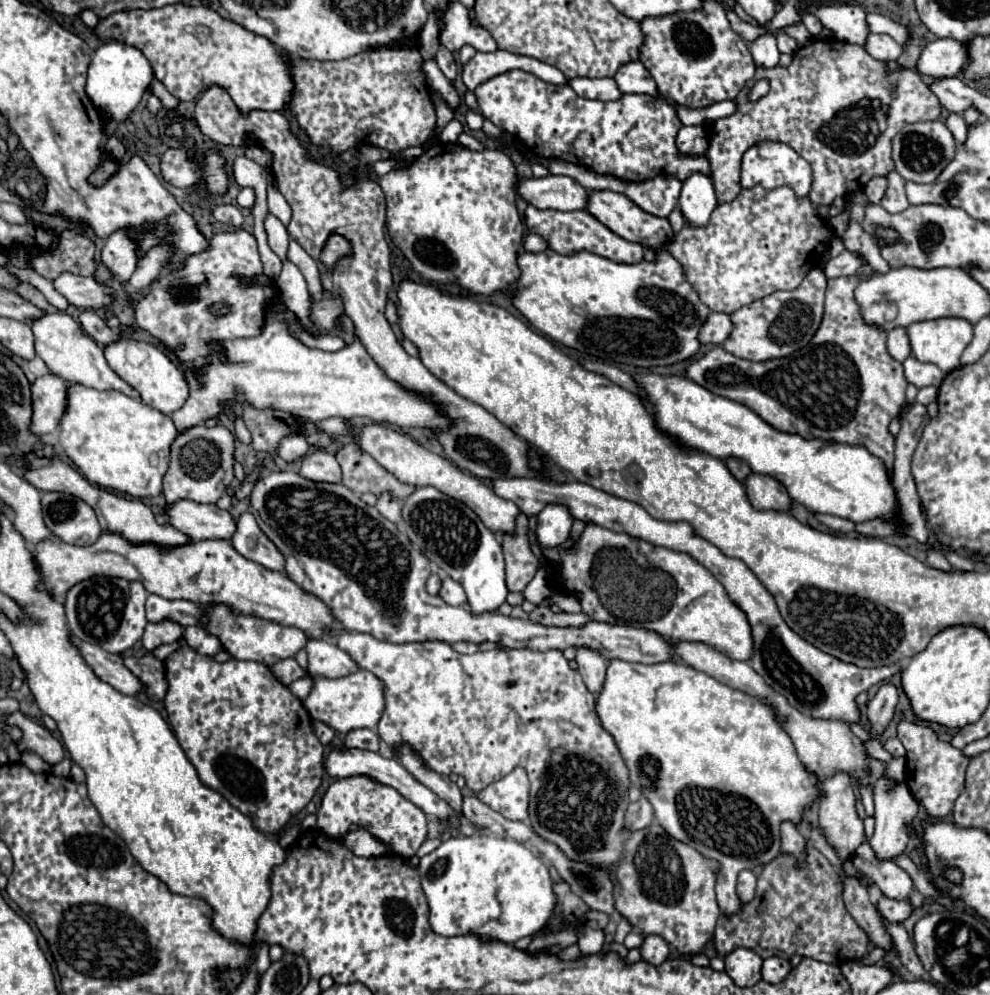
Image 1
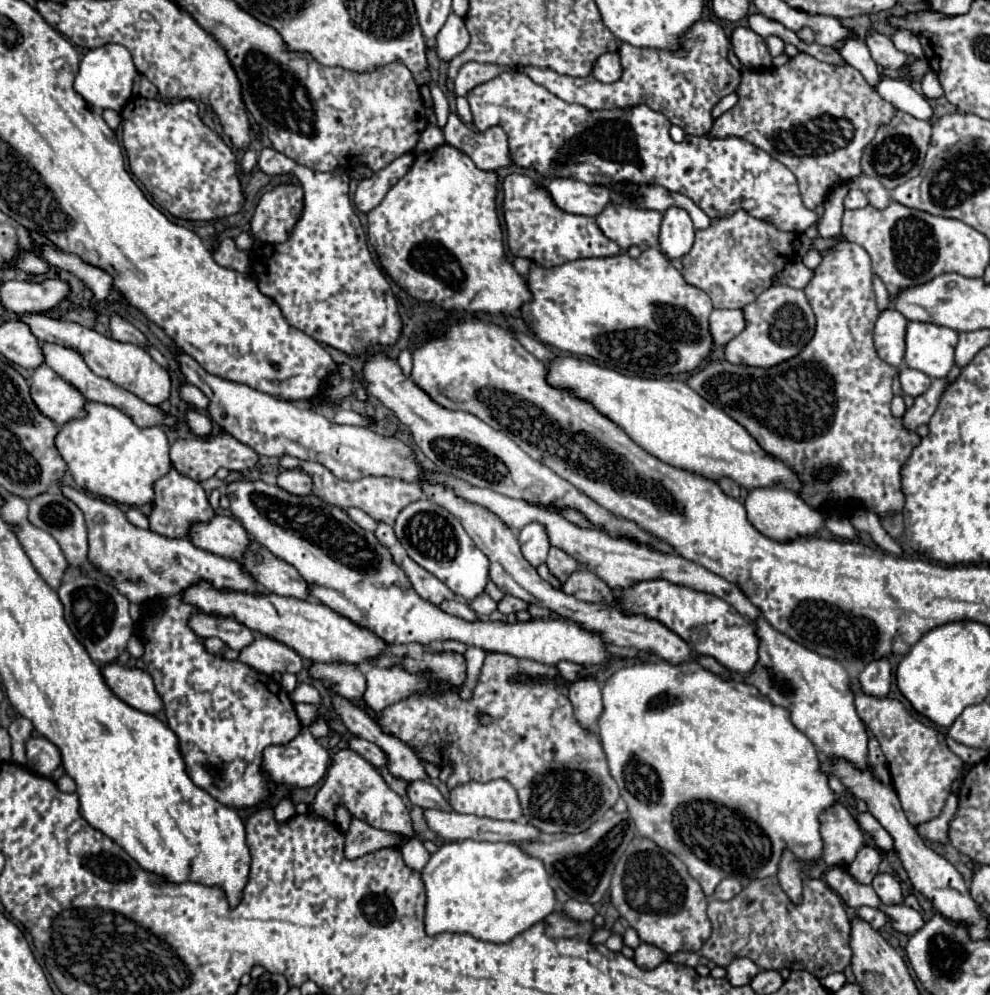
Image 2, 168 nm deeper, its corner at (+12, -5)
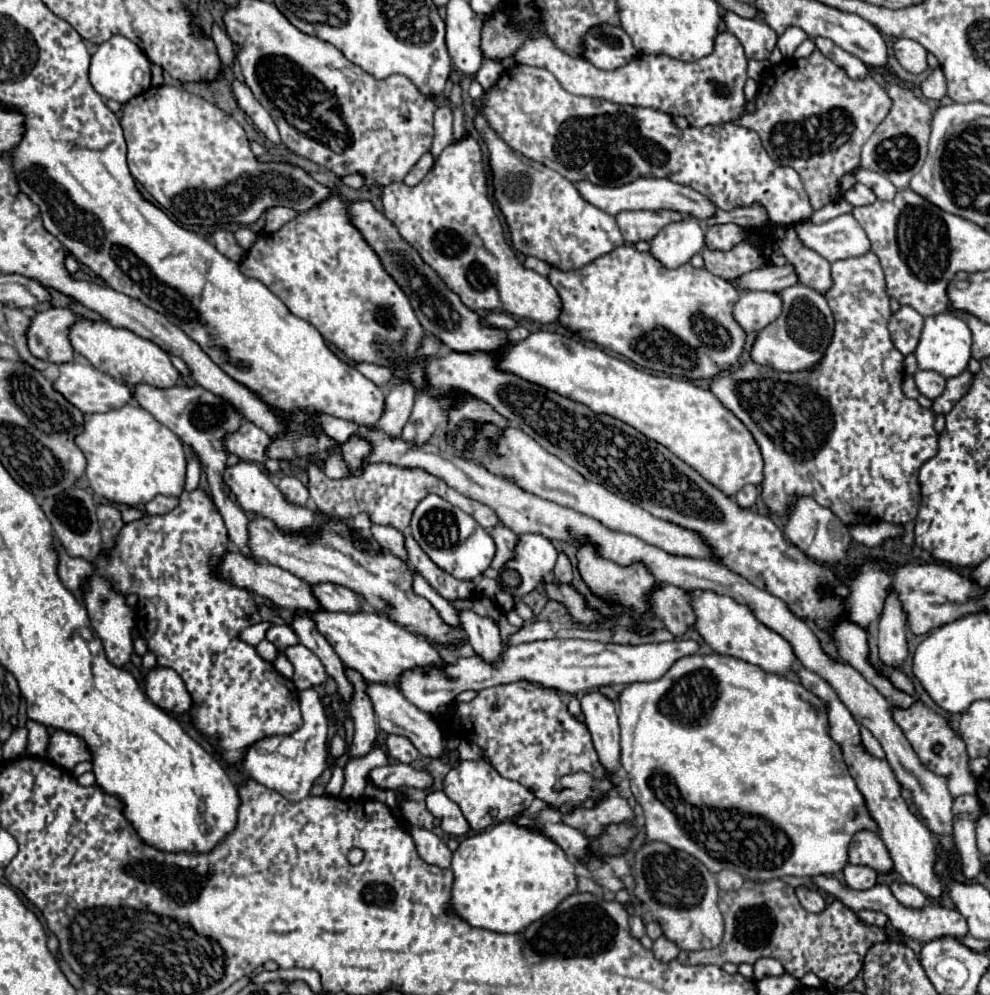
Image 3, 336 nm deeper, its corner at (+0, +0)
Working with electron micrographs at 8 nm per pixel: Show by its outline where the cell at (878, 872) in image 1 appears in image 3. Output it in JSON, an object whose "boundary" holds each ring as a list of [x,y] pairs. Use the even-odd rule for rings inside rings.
{"boundary":[[[893,881],[893,883],[891,883],[891,891],[893,891],[895,899],[897,899],[901,905],[911,907],[911,909],[919,909],[919,907],[923,907],[923,905],[927,903],[925,895],[923,895],[917,887],[913,887],[913,885],[909,885],[909,883]]]}

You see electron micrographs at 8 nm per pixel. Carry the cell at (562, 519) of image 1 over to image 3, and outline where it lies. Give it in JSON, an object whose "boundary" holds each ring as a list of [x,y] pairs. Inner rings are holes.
{"boundary":[[[539,533],[521,535],[515,547],[517,561],[507,561],[499,569],[501,589],[517,597],[535,591],[535,587],[547,577],[547,573],[553,571],[557,555],[557,549],[547,537]]]}

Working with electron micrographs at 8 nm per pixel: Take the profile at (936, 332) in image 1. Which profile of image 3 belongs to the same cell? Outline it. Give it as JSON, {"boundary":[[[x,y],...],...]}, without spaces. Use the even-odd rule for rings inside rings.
{"boundary":[[[949,311],[925,317],[925,327],[921,333],[921,341],[915,349],[915,357],[917,357],[919,369],[933,369],[947,379],[961,375],[967,369],[967,363],[971,359],[971,329],[967,321]]]}

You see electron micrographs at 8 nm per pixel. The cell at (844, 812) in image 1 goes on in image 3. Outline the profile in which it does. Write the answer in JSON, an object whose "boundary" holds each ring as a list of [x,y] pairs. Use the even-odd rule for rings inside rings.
{"boundary":[[[857,831],[849,845],[849,863],[875,867],[877,873],[889,873],[893,869],[887,847],[875,831]]]}

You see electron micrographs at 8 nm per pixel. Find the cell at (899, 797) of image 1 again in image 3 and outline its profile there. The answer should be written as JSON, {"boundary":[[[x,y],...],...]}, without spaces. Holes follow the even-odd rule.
{"boundary":[[[847,865],[843,869],[843,873],[845,873],[847,887],[867,889],[877,883],[877,871],[871,867],[865,867],[865,865]]]}

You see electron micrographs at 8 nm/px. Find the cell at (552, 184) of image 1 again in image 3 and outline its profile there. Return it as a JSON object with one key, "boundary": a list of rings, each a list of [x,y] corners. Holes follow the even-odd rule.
{"boundary":[[[643,177],[643,179],[635,179],[621,187],[605,187],[605,185],[593,185],[591,181],[579,181],[575,183],[575,187],[585,201],[599,207],[601,211],[607,211],[609,215],[617,215],[619,211],[627,211],[627,209],[673,209],[683,215],[693,215],[699,221],[705,221],[707,217],[715,213],[715,205],[707,197],[703,197],[691,187],[683,187],[669,179]]]}

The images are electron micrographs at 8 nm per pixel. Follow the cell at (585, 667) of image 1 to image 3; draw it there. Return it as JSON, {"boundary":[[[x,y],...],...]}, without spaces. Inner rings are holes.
{"boundary":[[[587,691],[581,695],[581,711],[599,753],[599,761],[615,775],[619,769],[619,725],[615,701],[601,691]]]}

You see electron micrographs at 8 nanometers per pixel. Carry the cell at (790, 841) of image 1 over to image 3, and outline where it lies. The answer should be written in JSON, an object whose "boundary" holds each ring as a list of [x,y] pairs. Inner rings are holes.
{"boundary":[[[801,885],[801,887],[795,889],[795,893],[797,893],[799,903],[801,903],[807,911],[811,911],[811,913],[819,913],[819,911],[823,911],[825,901],[823,901],[823,897],[821,897],[817,891],[813,891],[811,887]]]}

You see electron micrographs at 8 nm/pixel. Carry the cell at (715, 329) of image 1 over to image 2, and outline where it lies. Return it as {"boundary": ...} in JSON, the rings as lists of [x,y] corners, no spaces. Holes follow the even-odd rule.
{"boundary":[[[735,308],[735,310],[713,310],[709,322],[711,322],[713,340],[715,340],[717,346],[725,346],[729,340],[733,340],[737,334],[741,334],[745,324],[747,324],[741,308]]]}

